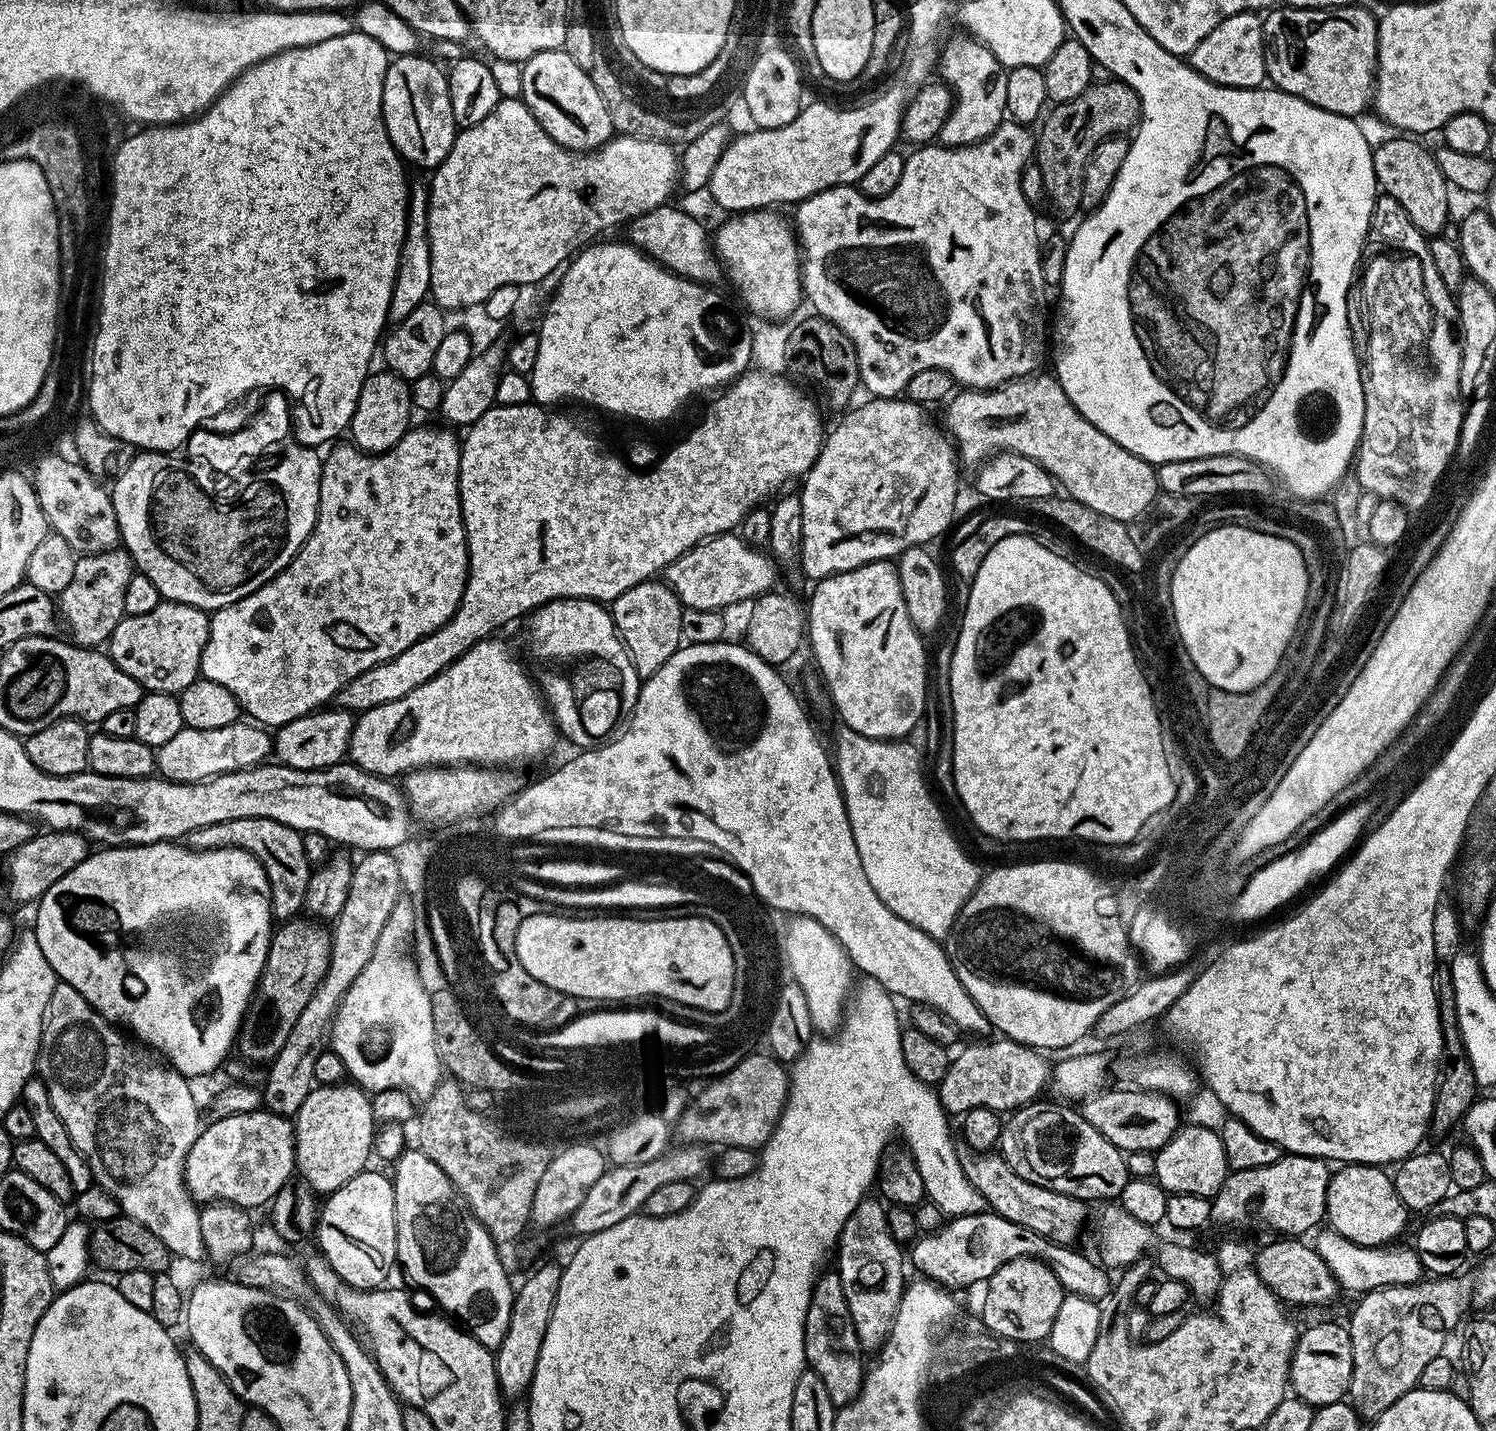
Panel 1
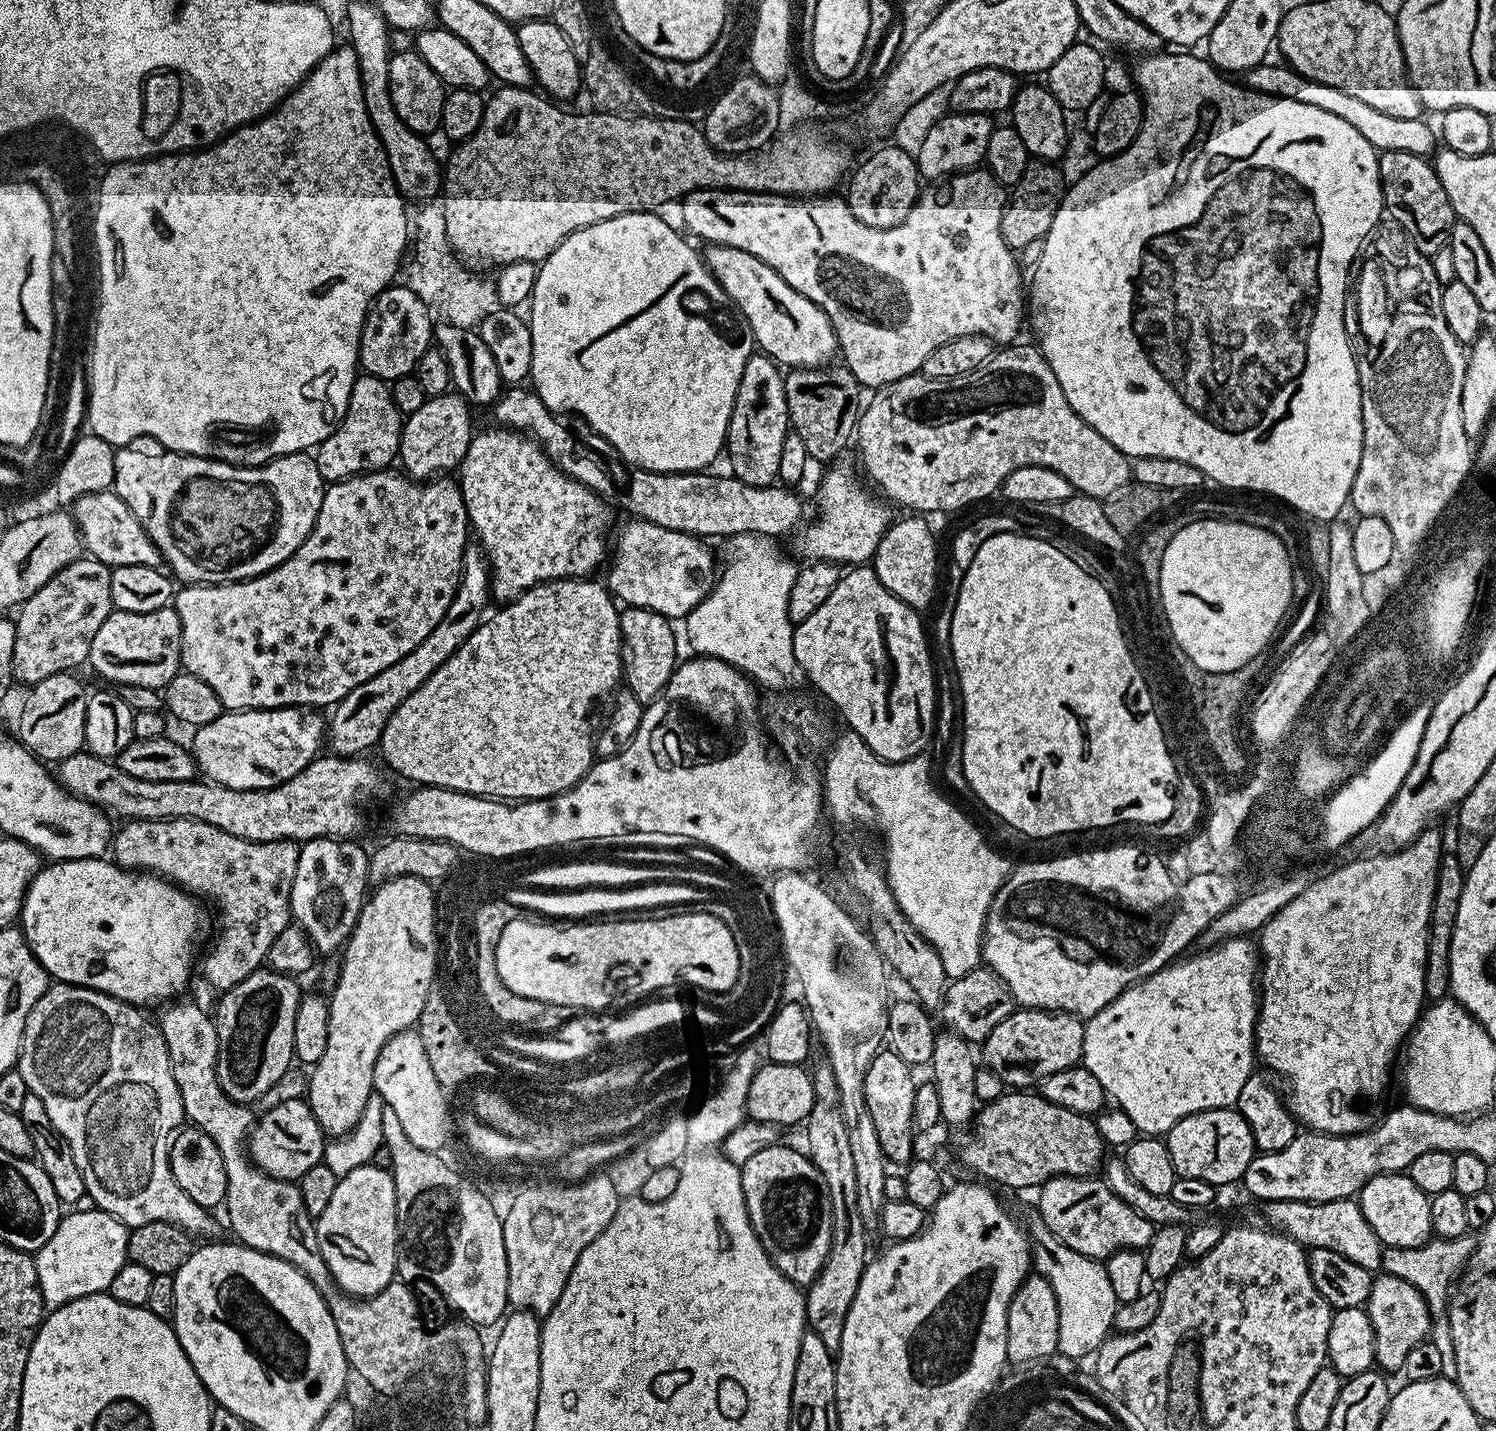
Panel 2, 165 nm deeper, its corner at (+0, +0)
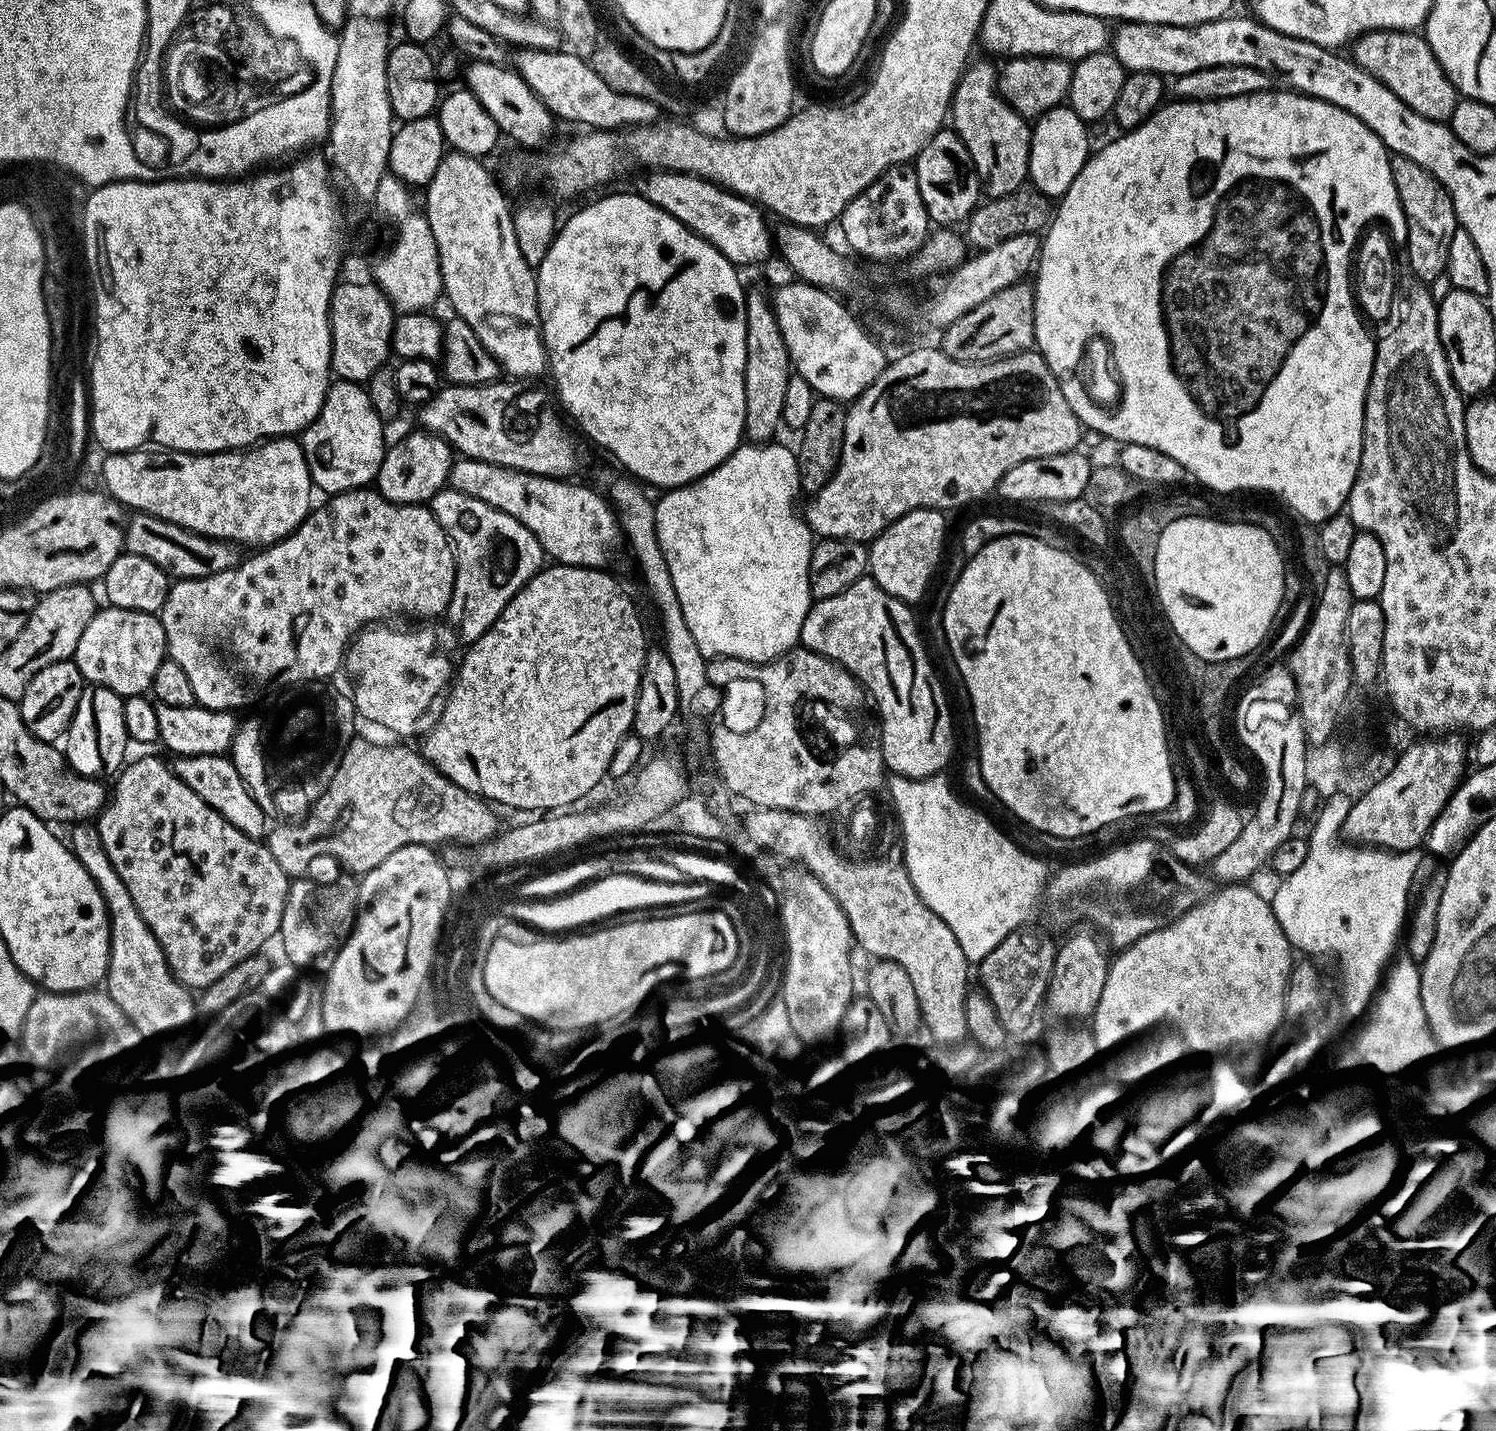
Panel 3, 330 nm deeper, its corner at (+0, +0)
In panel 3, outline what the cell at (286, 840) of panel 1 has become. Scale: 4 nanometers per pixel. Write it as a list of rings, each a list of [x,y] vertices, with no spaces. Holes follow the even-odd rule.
[[[140,756],[137,760],[129,759],[120,769],[114,783],[116,783],[116,792],[114,788],[114,795],[105,803],[99,816],[94,820],[98,834],[102,838],[102,846],[106,846],[106,855],[110,858],[110,862],[114,862],[114,870],[118,870],[118,878],[126,882],[126,890],[130,890],[130,898],[134,898],[134,906],[138,906],[138,914],[142,914],[146,926],[150,928],[154,938],[162,946],[166,954],[166,962],[172,967],[176,979],[189,990],[209,988],[214,982],[218,982],[218,978],[222,978],[222,974],[226,974],[226,970],[234,970],[238,962],[257,955],[263,949],[260,947],[271,936],[273,939],[279,933],[288,897],[289,873],[284,872],[282,866],[278,866],[274,854],[270,854],[267,843],[261,842],[257,837],[242,834],[242,830],[230,826],[230,822],[226,822],[226,818],[218,814],[218,810],[202,802],[202,798],[198,798],[198,794],[194,794],[194,790],[190,790],[186,782],[182,782],[174,775],[167,759],[159,760],[156,756]]]

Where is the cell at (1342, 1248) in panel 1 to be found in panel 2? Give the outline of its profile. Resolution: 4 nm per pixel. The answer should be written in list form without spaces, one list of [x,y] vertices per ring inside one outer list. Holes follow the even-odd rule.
[[[1465,1234],[1457,1238],[1441,1239],[1434,1238],[1421,1248],[1391,1248],[1384,1251],[1383,1269],[1385,1273],[1392,1274],[1394,1277],[1400,1277],[1408,1281],[1413,1287],[1422,1293],[1429,1312],[1430,1333],[1428,1335],[1429,1343],[1437,1347],[1437,1351],[1441,1354],[1442,1376],[1444,1380],[1456,1380],[1458,1374],[1457,1363],[1454,1357],[1453,1335],[1450,1332],[1450,1316],[1448,1306],[1450,1303],[1450,1293],[1452,1285],[1458,1269],[1469,1258],[1470,1254],[1477,1251],[1478,1242],[1475,1237],[1470,1238],[1471,1235]]]

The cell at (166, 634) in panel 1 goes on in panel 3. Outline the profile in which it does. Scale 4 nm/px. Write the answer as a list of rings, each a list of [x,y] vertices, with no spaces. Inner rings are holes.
[[[104,606],[90,618],[74,659],[89,685],[101,684],[127,698],[151,689],[154,674],[158,674],[158,666],[162,666],[167,656],[166,630],[159,615]]]

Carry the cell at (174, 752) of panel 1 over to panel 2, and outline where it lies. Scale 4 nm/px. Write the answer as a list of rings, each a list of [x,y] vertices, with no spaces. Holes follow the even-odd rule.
[[[251,708],[245,712],[225,710],[214,722],[195,729],[191,733],[190,751],[199,775],[214,784],[230,786],[234,790],[258,790],[276,788],[287,780],[293,780],[311,760],[317,759],[322,748],[322,736],[308,729],[299,708]]]

